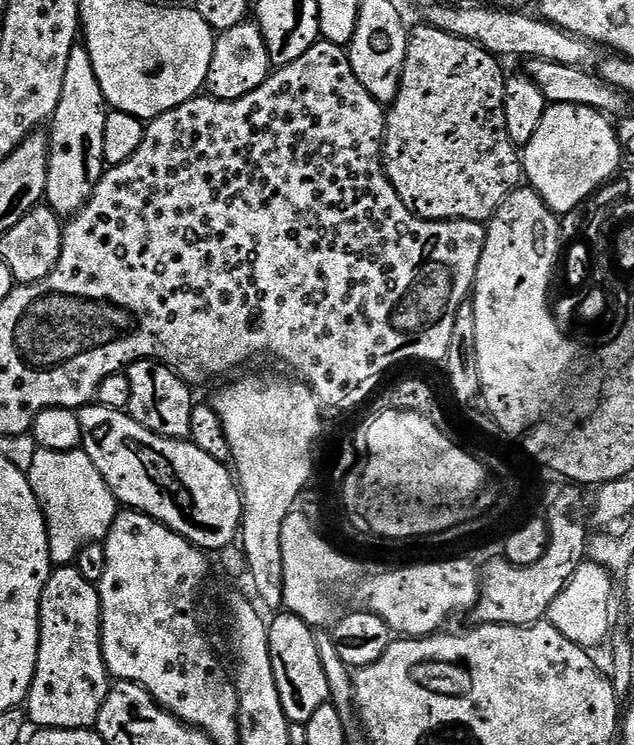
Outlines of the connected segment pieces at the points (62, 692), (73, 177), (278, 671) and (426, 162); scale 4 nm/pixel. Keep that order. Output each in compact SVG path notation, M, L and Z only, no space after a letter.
M60 566L53 571L52 577L46 582L42 602L40 603L40 645L38 646L38 662L36 673L32 679L32 685L28 691L26 701L26 716L29 721L36 723L37 729L42 728L86 728L95 729L98 722L98 714L102 710L102 702L106 702L106 694L110 687L108 667L102 654L100 645L100 590L93 581L82 578L82 574L74 566Z
M77 42L70 50L70 59L66 62L66 79L62 82L62 98L56 107L56 113L50 121L48 137L48 177L46 178L46 204L61 218L71 218L94 194L98 182L104 177L106 165L102 138L106 130L106 118L109 106L104 101L102 86L98 86L98 74L94 74L94 66L90 62L90 54L83 43Z
M287 610L273 616L276 617L268 624L268 641L278 698L282 698L282 710L289 724L305 724L310 722L318 706L327 704L330 700L326 686L326 670L322 670L322 658L318 658L316 632L313 625L293 616Z
M421 23L421 28L412 28L408 34L408 49L406 62L402 70L402 82L394 102L386 112L384 122L384 172L388 181L394 186L398 198L410 211L424 220L479 220L487 222L502 206L502 202L511 192L515 192L522 184L522 156L518 151L510 134L506 130L506 114L504 113L504 82L506 72L500 69L501 61L480 45L458 38L454 34L446 34L442 30L432 27L431 24Z

